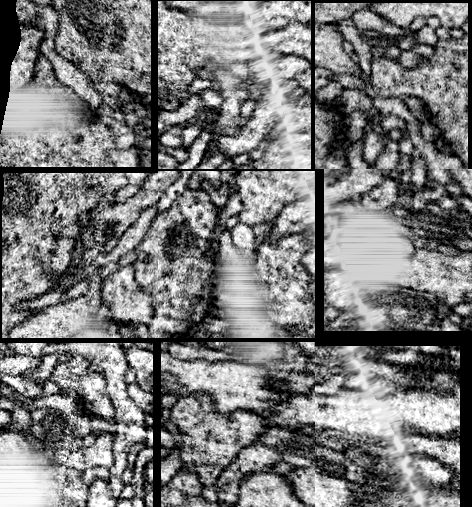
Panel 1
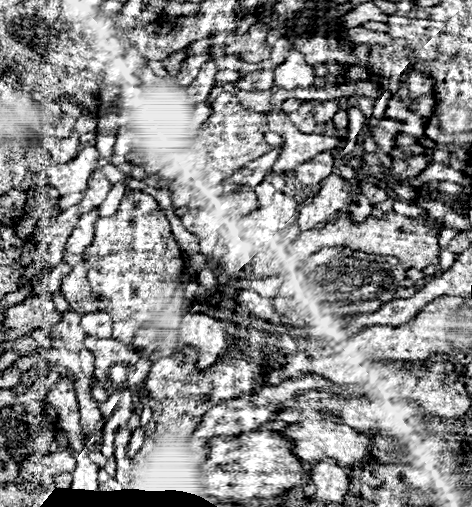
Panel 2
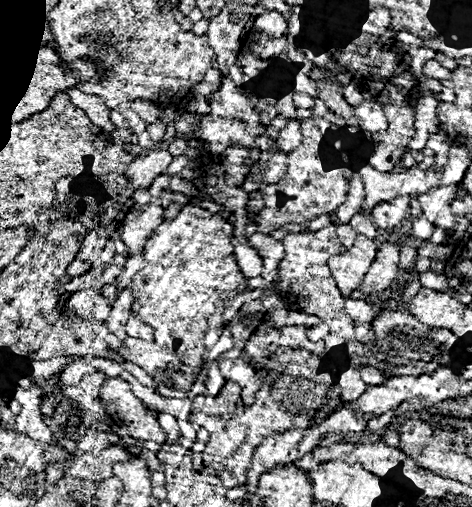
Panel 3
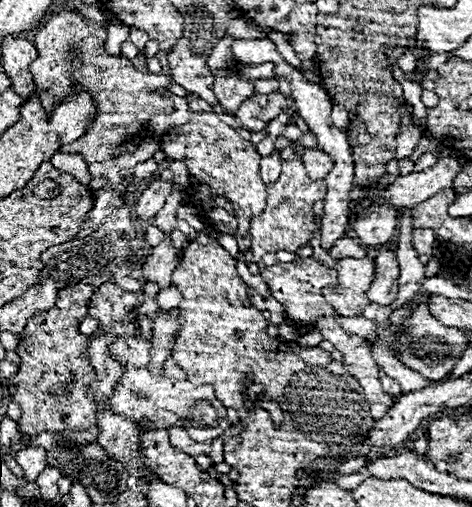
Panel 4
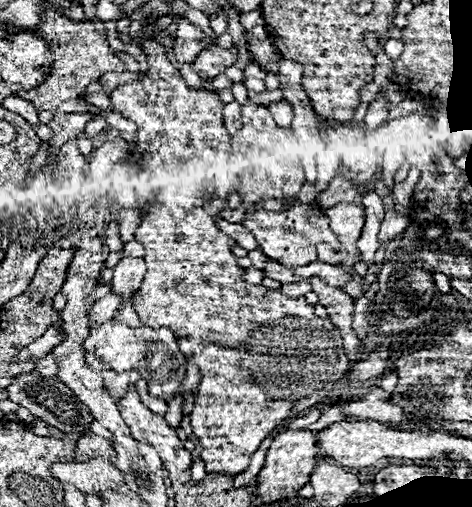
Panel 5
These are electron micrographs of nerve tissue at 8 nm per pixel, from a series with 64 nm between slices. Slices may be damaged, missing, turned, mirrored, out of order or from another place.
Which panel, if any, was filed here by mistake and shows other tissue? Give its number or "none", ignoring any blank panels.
none

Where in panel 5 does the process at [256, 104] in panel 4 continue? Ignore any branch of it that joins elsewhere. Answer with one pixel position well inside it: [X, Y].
[213, 60]

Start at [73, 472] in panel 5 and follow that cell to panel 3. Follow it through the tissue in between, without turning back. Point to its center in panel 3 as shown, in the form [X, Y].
[89, 467]

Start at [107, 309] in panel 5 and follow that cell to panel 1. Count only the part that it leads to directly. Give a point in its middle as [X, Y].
[55, 324]

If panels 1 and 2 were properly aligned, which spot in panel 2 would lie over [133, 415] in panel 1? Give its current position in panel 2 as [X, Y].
[94, 418]

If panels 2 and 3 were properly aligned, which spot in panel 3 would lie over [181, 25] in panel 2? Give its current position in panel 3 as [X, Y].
[264, 34]

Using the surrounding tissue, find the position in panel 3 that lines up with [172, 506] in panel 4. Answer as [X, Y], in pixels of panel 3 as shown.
[133, 456]

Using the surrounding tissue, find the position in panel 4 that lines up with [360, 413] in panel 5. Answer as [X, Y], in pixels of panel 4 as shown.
[393, 472]

